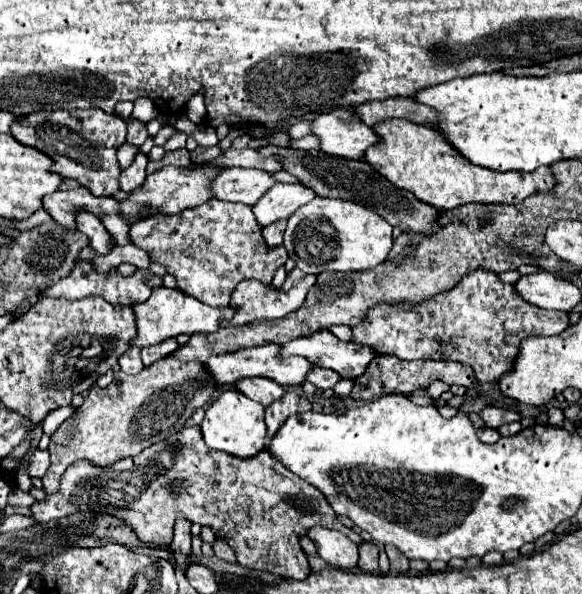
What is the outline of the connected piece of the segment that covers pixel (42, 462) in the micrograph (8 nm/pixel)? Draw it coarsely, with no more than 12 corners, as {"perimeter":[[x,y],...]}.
{"perimeter":[[41,451],[33,457],[29,461],[29,475],[43,477],[49,469],[49,451]]}

